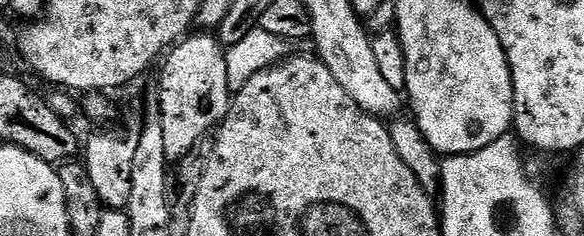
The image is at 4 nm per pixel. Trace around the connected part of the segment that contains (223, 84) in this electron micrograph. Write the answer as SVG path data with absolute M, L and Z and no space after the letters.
M194 32L165 55L161 66L162 90L157 95L163 116L165 151L170 160L180 160L199 149L198 141L214 125L215 129L225 122L230 112L232 91L228 84L226 50L213 33Z

